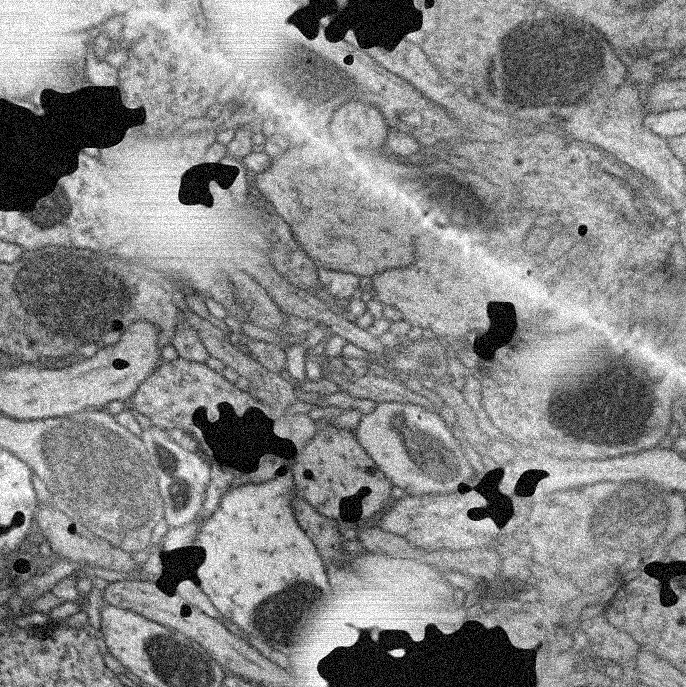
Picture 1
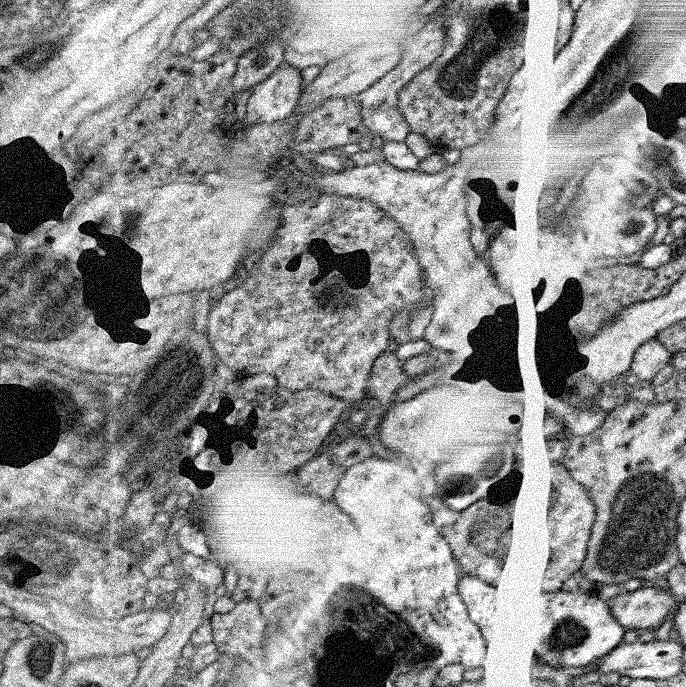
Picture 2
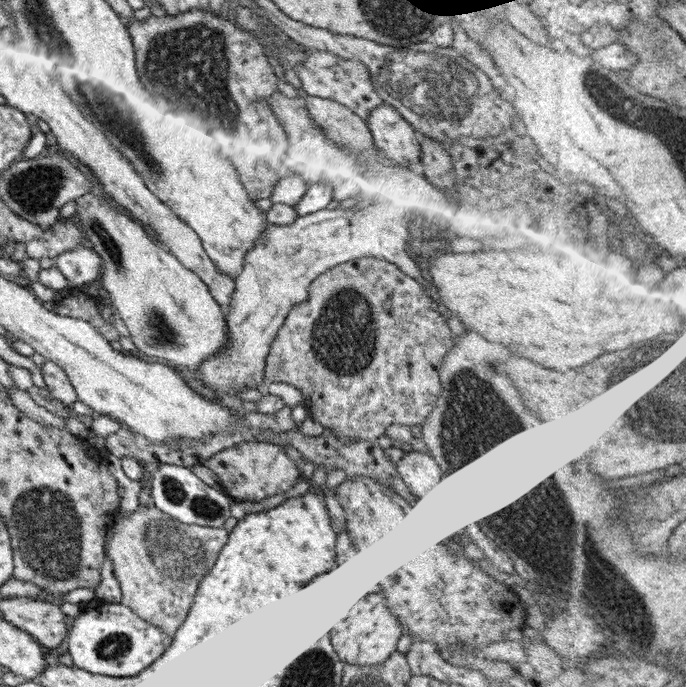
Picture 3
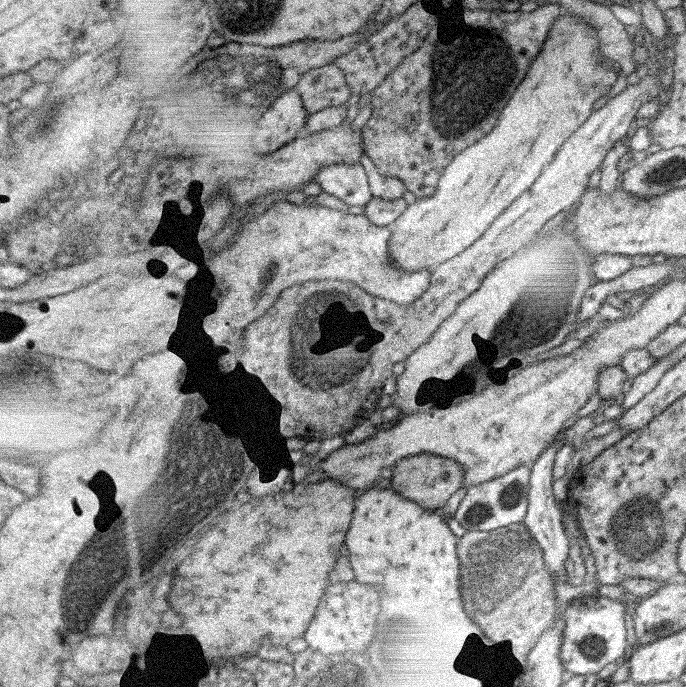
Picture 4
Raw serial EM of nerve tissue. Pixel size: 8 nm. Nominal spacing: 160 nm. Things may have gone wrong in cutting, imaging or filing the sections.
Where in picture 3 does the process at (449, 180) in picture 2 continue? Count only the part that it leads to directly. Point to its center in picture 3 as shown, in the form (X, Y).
(277, 274)

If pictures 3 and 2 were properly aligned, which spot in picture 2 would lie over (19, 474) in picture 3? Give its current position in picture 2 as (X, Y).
(670, 465)

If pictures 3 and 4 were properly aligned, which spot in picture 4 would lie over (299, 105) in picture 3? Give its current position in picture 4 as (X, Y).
(363, 109)

